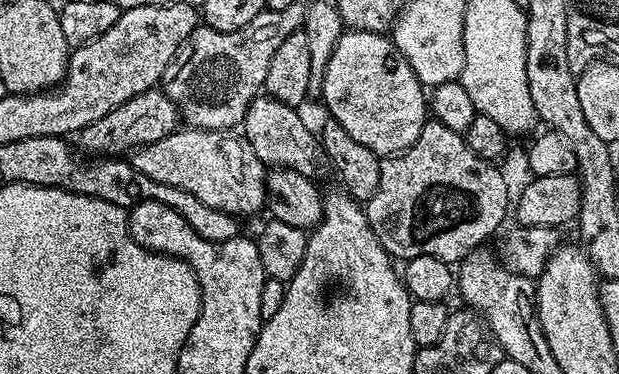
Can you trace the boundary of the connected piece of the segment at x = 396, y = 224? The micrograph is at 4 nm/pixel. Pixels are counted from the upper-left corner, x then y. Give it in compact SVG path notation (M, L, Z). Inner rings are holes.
M428 119L417 135L417 143L404 153L397 153L381 160L381 183L377 195L365 202L365 212L371 229L381 247L392 258L406 259L417 255L433 255L448 263L462 262L480 248L499 229L499 224L509 217L507 181L498 164L473 155L467 138L457 131L449 131L441 122Z

